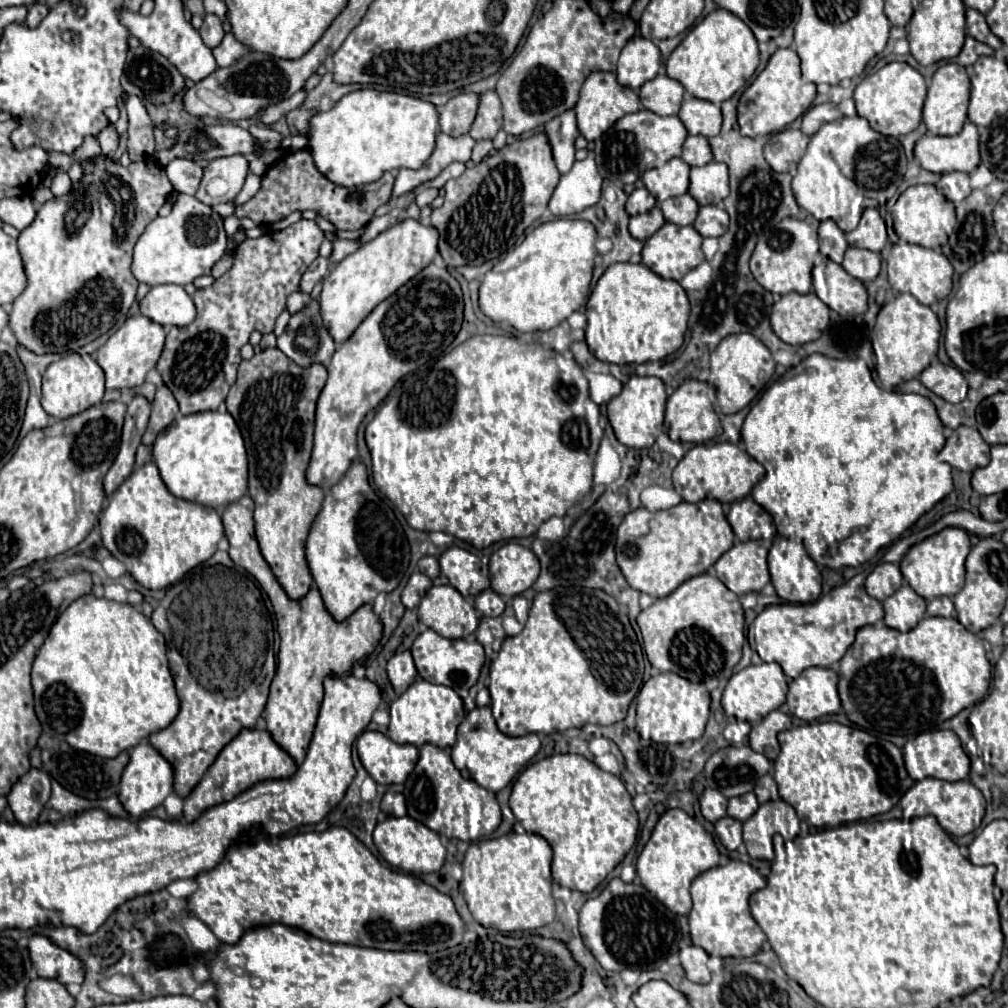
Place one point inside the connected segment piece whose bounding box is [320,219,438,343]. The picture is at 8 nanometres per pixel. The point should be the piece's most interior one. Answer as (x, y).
(375, 270)

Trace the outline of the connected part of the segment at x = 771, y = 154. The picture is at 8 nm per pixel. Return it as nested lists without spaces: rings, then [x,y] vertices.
[[[784,129],[772,135],[764,147],[764,159],[778,173],[792,171],[802,159],[808,145],[808,137],[798,129]]]

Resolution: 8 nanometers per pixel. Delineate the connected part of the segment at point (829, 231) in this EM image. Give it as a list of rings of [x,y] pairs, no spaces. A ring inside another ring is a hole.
[[[822,221],[820,231],[818,231],[818,241],[820,241],[820,253],[832,259],[834,263],[842,263],[844,251],[848,249],[846,233],[838,229],[834,221]]]

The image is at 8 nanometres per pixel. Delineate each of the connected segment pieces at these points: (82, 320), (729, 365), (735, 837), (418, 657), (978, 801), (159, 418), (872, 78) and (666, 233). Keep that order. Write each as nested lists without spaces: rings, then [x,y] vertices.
[[[96,155],[88,161],[94,161],[96,169],[92,173],[84,173],[78,183],[72,183],[72,191],[68,195],[46,201],[38,209],[36,219],[18,237],[28,287],[14,301],[10,329],[14,331],[18,343],[34,353],[78,351],[86,343],[104,335],[128,313],[138,289],[138,281],[130,271],[134,243],[142,235],[146,223],[158,217],[158,209],[174,191],[164,169],[150,157],[130,163],[128,167],[122,167],[108,155]]]
[[[750,333],[728,335],[718,343],[718,347],[710,355],[710,375],[714,375],[714,387],[718,395],[718,405],[722,413],[738,413],[764,389],[764,385],[774,375],[774,359],[768,347]]]
[[[724,817],[716,823],[716,835],[728,851],[736,851],[742,845],[742,823],[732,817]]]
[[[432,629],[420,633],[410,651],[414,655],[414,663],[422,679],[426,679],[428,683],[452,687],[462,697],[478,681],[480,669],[484,665],[484,649],[476,639],[446,639]]]
[[[932,777],[916,781],[908,789],[908,793],[902,797],[900,805],[904,811],[904,819],[934,815],[938,819],[940,827],[950,835],[966,835],[966,833],[972,833],[974,829],[978,829],[984,817],[984,809],[986,809],[984,795],[970,781],[946,783],[946,781],[938,781]]]
[[[160,385],[156,391],[156,399],[152,403],[152,417],[150,417],[146,435],[142,437],[142,443],[146,447],[152,447],[154,439],[156,439],[156,437],[152,437],[152,433],[158,435],[166,427],[170,427],[172,421],[176,419],[176,415],[178,415],[178,403],[176,403],[174,395],[170,395],[170,389],[166,385]]]
[[[888,63],[872,75],[866,75],[854,91],[856,111],[868,119],[870,127],[882,135],[898,137],[914,131],[922,121],[922,103],[926,97],[924,77],[908,63]]]
[[[664,223],[646,243],[644,243],[644,249],[642,249],[642,263],[646,267],[650,267],[654,273],[658,273],[660,277],[664,279],[674,279],[674,281],[680,281],[690,269],[698,267],[700,263],[704,263],[704,253],[700,249],[702,245],[702,235],[692,227],[692,225],[686,225],[686,227],[678,227],[674,223]]]

